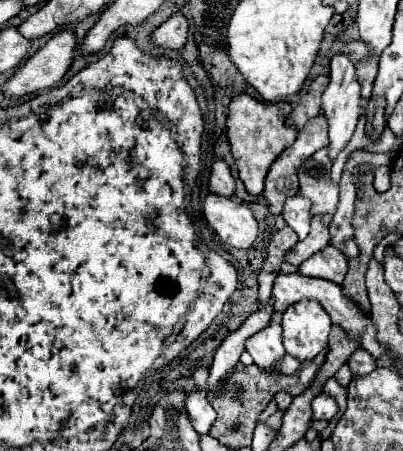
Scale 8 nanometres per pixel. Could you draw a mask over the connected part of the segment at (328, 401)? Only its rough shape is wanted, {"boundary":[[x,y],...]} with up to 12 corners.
{"boundary":[[325,393],[313,399],[313,419],[331,421],[339,407]]}

